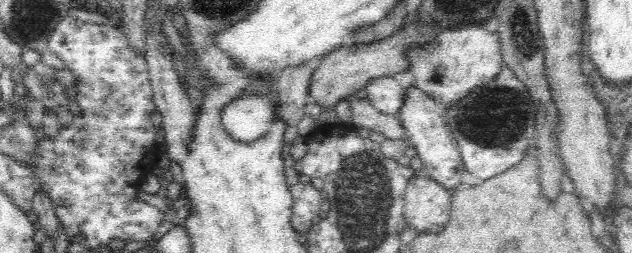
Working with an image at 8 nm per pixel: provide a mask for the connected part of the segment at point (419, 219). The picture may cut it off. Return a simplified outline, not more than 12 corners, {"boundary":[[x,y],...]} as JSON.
{"boundary":[[414,171],[404,218],[417,233],[447,223],[454,191]]}

